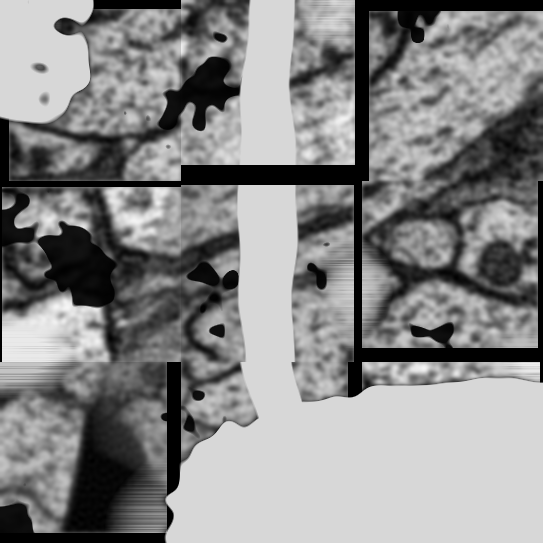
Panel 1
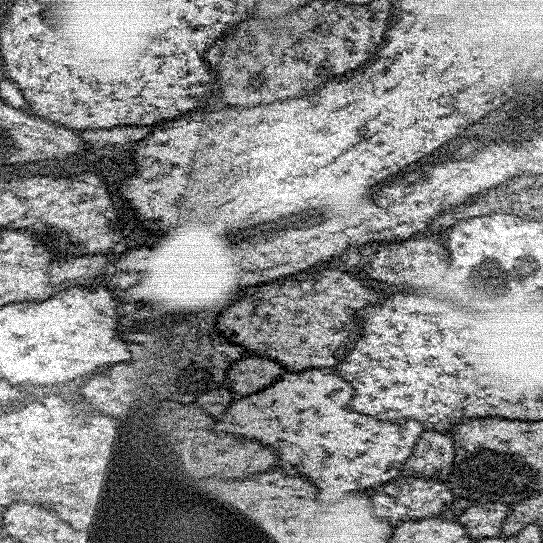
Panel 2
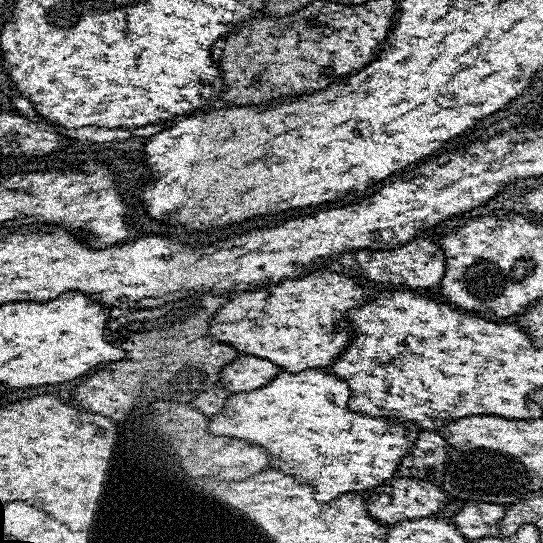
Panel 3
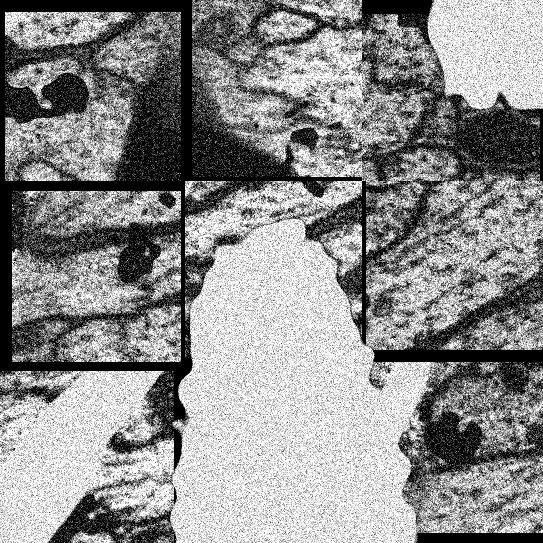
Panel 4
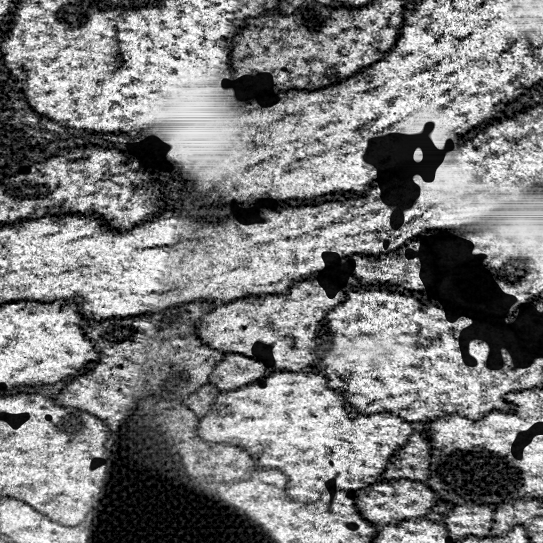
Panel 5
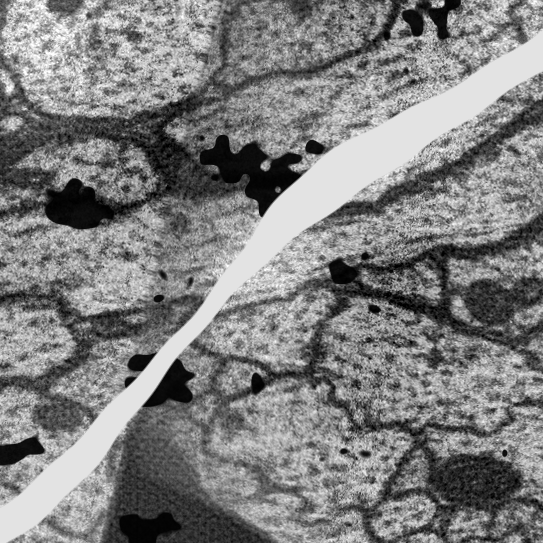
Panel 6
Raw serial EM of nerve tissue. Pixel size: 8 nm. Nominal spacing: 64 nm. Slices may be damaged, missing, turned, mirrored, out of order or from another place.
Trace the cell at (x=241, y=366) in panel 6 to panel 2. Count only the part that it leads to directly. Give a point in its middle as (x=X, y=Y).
(x=251, y=374)

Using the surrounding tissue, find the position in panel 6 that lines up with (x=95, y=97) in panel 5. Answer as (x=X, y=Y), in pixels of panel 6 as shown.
(x=85, y=85)

